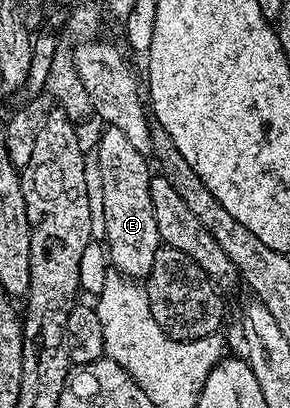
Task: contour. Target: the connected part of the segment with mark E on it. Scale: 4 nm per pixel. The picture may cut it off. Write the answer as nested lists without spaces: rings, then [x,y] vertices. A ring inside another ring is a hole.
[[[111,126],[97,139],[95,161],[103,181],[103,217],[105,218],[104,246],[108,262],[122,275],[134,281],[144,280],[155,265],[155,253],[163,245],[159,229],[155,229],[155,211],[151,209],[149,193],[150,160],[127,141],[127,136]]]

